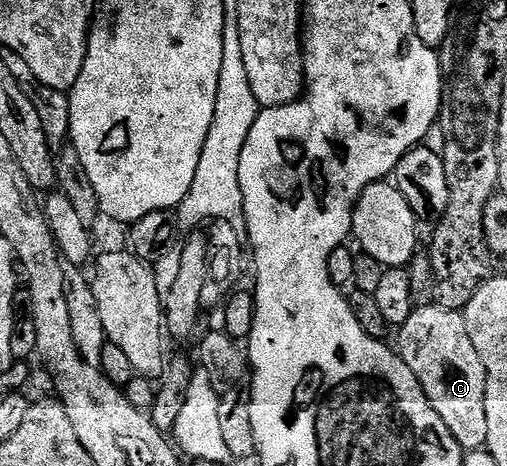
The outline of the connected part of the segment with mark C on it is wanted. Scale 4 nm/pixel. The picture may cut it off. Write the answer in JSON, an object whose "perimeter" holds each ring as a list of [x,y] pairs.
{"perimeter":[[[434,302],[416,307],[398,329],[399,356],[413,370],[428,402],[441,414],[441,422],[449,426],[449,434],[457,438],[464,450],[479,450],[487,443],[489,421],[485,418],[485,366],[477,346],[469,338],[462,312],[445,310]]]}

